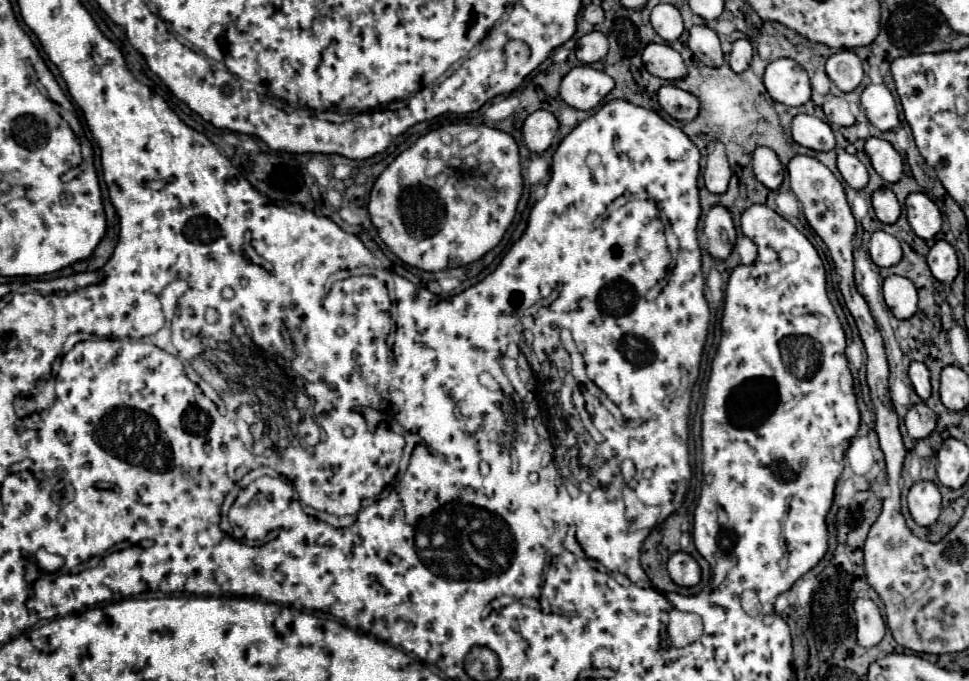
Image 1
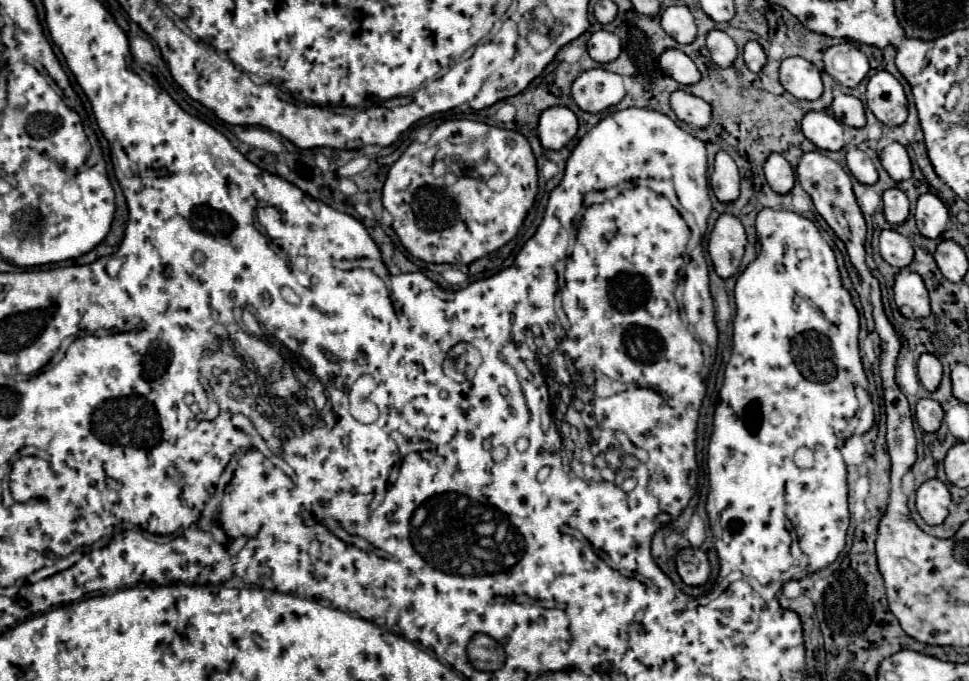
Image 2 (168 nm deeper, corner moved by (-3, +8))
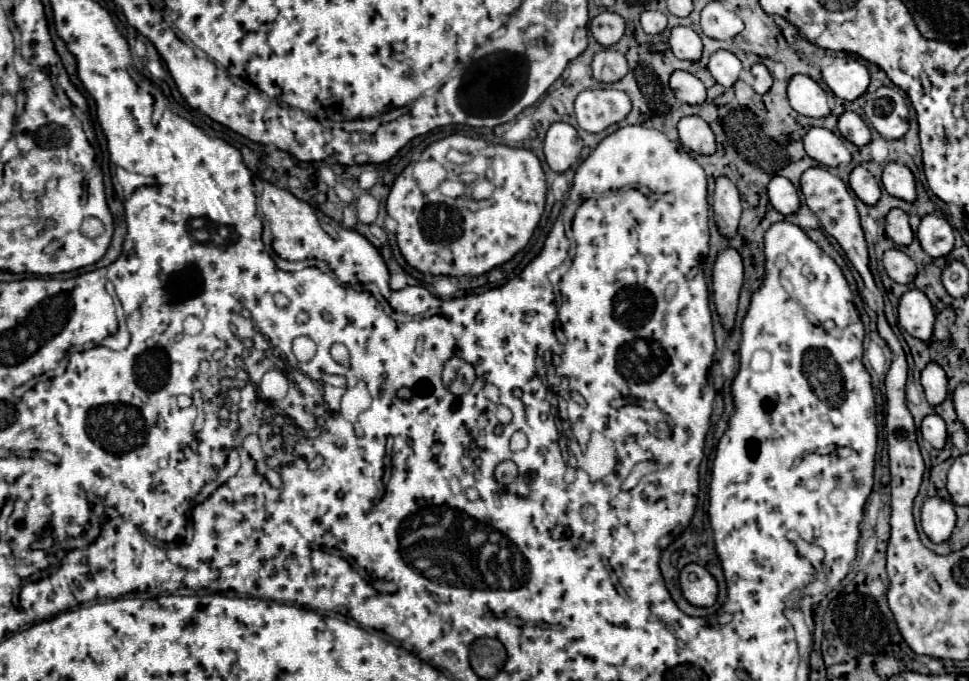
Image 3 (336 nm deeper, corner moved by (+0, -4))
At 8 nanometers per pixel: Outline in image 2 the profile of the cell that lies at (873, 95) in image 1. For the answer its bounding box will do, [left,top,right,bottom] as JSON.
[866,72,908,126]

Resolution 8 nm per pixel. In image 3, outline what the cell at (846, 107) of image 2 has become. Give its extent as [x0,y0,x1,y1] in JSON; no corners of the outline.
[837,112,871,146]

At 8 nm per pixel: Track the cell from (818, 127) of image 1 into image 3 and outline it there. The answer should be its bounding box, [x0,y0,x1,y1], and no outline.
[805,128,851,166]

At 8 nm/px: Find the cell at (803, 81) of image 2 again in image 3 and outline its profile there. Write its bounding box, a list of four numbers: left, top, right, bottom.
[787,74,831,118]

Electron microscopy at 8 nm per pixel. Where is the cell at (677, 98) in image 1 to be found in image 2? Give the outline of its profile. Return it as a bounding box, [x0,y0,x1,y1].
[670,90,712,128]

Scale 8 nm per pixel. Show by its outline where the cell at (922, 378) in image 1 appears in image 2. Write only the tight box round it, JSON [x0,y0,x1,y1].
[918,354,942,392]

